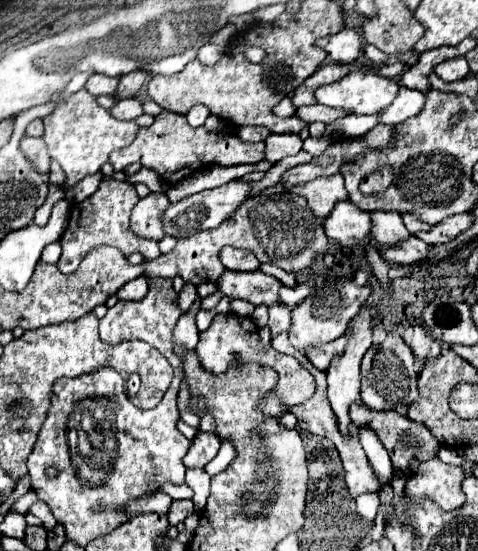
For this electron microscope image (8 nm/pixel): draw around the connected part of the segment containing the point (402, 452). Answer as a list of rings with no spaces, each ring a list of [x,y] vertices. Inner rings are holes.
[[[355,402],[351,404],[351,412],[349,412],[351,420],[357,424],[357,426],[371,426],[375,430],[375,434],[379,436],[379,440],[383,442],[383,446],[389,450],[391,454],[391,462],[395,468],[399,470],[407,470],[411,458],[417,458],[419,462],[425,462],[425,460],[431,460],[435,458],[435,450],[439,446],[439,442],[433,438],[433,434],[423,426],[423,424],[417,424],[413,420],[409,420],[407,416],[401,416],[397,414],[395,410],[387,410],[387,412],[371,412],[371,408],[363,408],[361,402]]]

